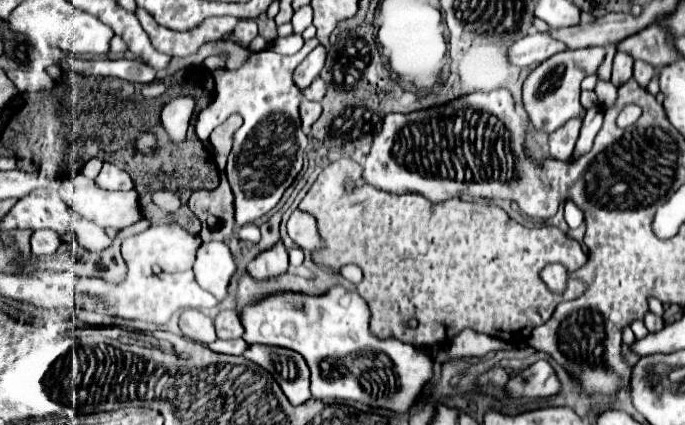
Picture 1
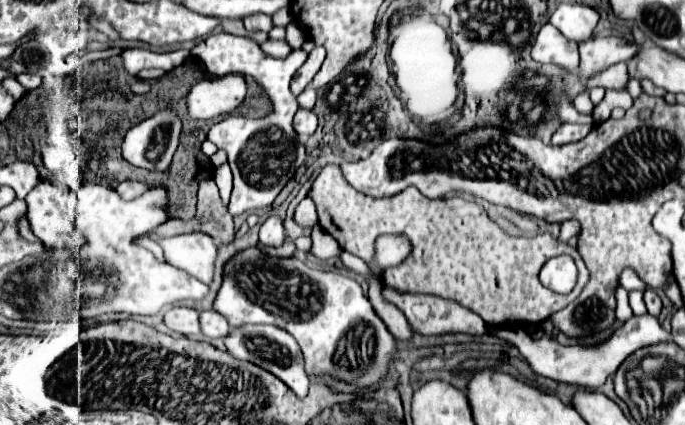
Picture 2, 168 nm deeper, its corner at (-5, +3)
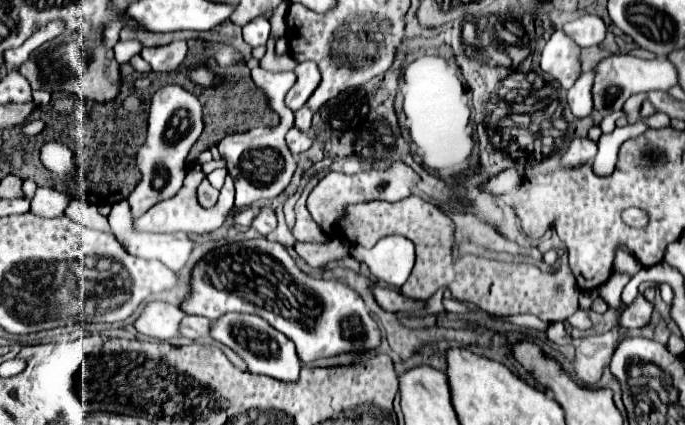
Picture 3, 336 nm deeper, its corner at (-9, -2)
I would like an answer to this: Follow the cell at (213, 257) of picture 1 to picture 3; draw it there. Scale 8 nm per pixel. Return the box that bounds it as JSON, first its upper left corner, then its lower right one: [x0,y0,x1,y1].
[109,200,193,270]

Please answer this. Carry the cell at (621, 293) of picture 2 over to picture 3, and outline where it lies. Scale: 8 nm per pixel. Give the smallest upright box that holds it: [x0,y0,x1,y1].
[599,272,631,310]

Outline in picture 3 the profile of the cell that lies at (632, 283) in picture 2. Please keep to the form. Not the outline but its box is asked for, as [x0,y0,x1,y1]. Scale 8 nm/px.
[613,250,641,276]

